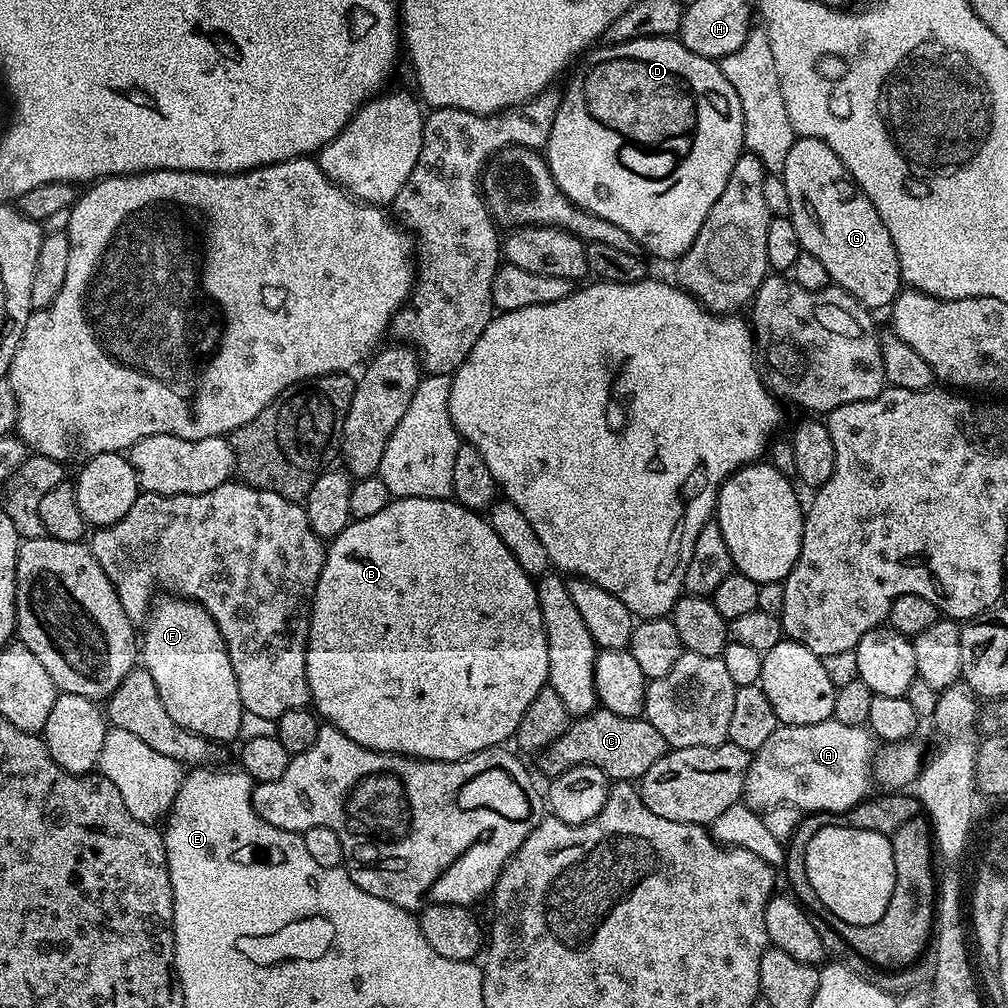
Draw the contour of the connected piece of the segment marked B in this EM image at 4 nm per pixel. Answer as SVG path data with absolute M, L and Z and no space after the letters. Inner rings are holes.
M402 496L392 499L386 506L386 510L378 510L378 514L373 514L371 518L352 520L346 526L346 530L331 537L324 553L322 574L318 578L318 586L311 602L312 617L308 623L308 645L306 646L306 678L312 695L311 707L323 723L333 724L338 730L342 730L342 734L346 734L346 738L354 738L358 746L366 746L375 752L395 752L398 756L411 756L418 760L461 760L467 756L473 756L475 752L503 745L515 737L518 722L522 722L522 714L526 714L526 706L530 706L530 702L534 702L536 695L548 684L548 635L542 622L542 610L538 606L538 594L533 577L528 576L526 570L522 570L522 566L518 566L514 554L506 550L506 542L498 538L491 523L481 513L471 512L470 509L457 504L455 499L431 500L430 498Z

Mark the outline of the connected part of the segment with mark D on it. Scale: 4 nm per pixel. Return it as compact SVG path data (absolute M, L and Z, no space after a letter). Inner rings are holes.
M655 36L600 47L593 47L583 57L585 60L580 68L580 76L569 82L568 89L563 89L558 114L554 118L554 130L550 130L546 149L548 169L558 190L562 190L562 194L570 198L570 202L614 226L622 226L622 230L626 230L626 234L630 234L630 238L634 238L634 242L638 242L649 257L661 256L664 260L675 261L684 256L686 250L690 250L694 238L698 238L698 230L702 230L702 222L706 222L710 206L714 206L722 190L726 190L726 178L730 178L734 162L738 162L738 158L745 151L742 102L738 102L738 94L734 94L734 86L726 82L726 74L722 74L719 63L707 60L702 54L694 54L694 50L686 50L686 46L681 44L679 39Z

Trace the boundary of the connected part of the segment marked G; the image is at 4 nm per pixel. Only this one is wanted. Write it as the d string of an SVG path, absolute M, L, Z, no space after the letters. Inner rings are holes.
M799 137L790 146L790 154L786 154L782 179L786 186L788 215L794 222L794 230L798 230L801 249L814 254L814 258L818 258L818 262L826 266L829 281L835 287L846 290L851 296L858 298L858 302L862 302L865 308L887 309L902 291L898 254L894 250L890 230L886 230L886 222L882 222L878 210L874 210L874 202L866 198L852 173L846 170L842 158L838 158L838 154L834 154L834 150L830 150L830 146L826 146L826 142L818 138Z

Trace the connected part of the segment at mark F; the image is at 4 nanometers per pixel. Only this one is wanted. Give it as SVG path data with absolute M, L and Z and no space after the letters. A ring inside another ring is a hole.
M179 594L171 595L161 595L153 603L143 625L142 666L154 678L162 706L178 726L208 740L229 742L239 734L246 713L224 639L203 606Z

